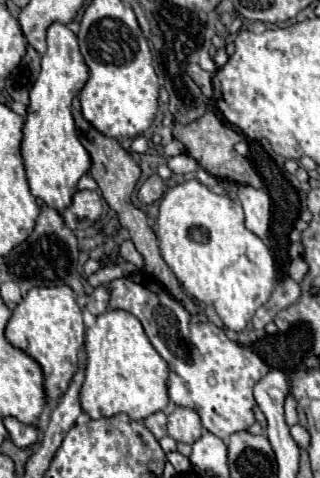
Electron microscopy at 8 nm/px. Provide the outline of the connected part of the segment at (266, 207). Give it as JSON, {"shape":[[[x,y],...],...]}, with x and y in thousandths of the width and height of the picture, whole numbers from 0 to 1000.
{"shape":[[[744,389],[744,418],[756,423],[769,448],[769,477],[800,494],[831,498],[831,477],[844,477],[844,410],[838,402],[794,389]]]}

